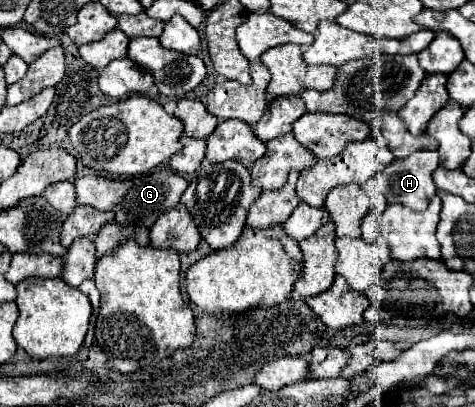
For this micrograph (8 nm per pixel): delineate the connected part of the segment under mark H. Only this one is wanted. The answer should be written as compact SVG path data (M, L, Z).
M418 150L408 158L394 160L378 178L388 204L402 204L412 210L426 210L430 198L436 194L432 172L440 158L436 150Z

